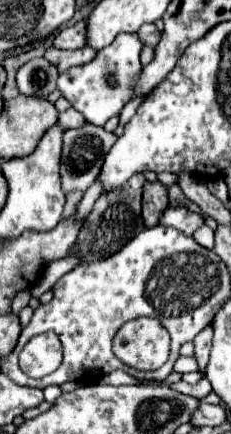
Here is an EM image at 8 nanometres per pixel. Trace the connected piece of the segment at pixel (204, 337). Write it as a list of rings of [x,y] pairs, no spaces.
[[[207,325],[197,337],[195,337],[195,357],[199,361],[199,371],[203,373],[205,371],[205,365],[207,365],[207,359],[209,359],[209,351],[211,351],[211,345],[213,345],[213,327]]]

